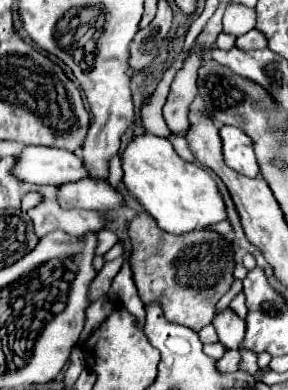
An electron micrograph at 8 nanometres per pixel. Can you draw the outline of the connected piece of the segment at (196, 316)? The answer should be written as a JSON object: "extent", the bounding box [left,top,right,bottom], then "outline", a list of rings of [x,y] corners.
{"extent":[129,212,235,332],"outline":[[[141,212],[129,226],[133,246],[131,270],[143,304],[159,302],[167,322],[183,324],[195,332],[211,324],[217,314],[219,298],[229,290],[235,268],[235,246],[211,230],[193,230],[187,234],[167,234],[155,220]]]}

